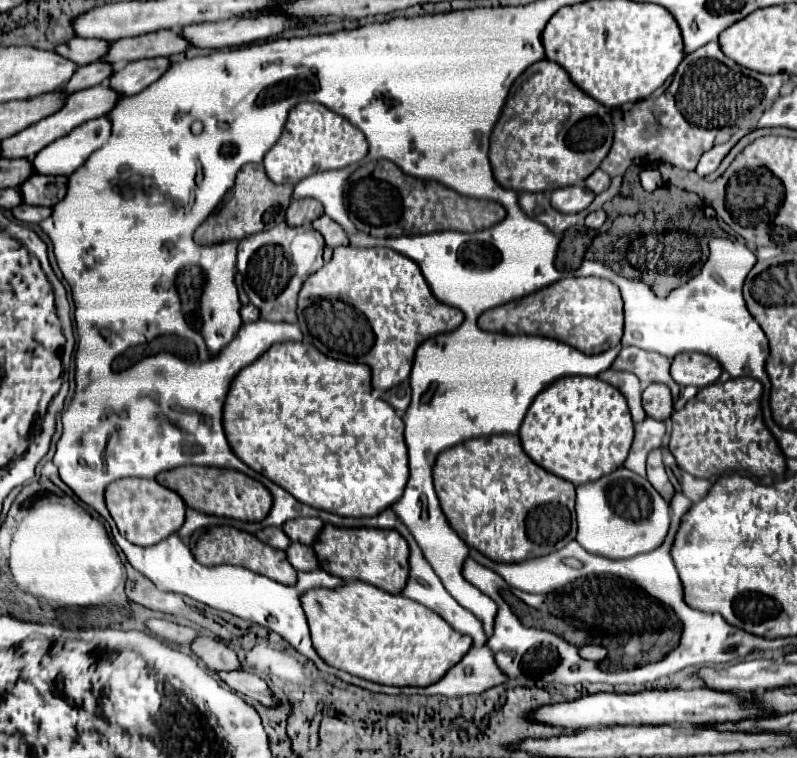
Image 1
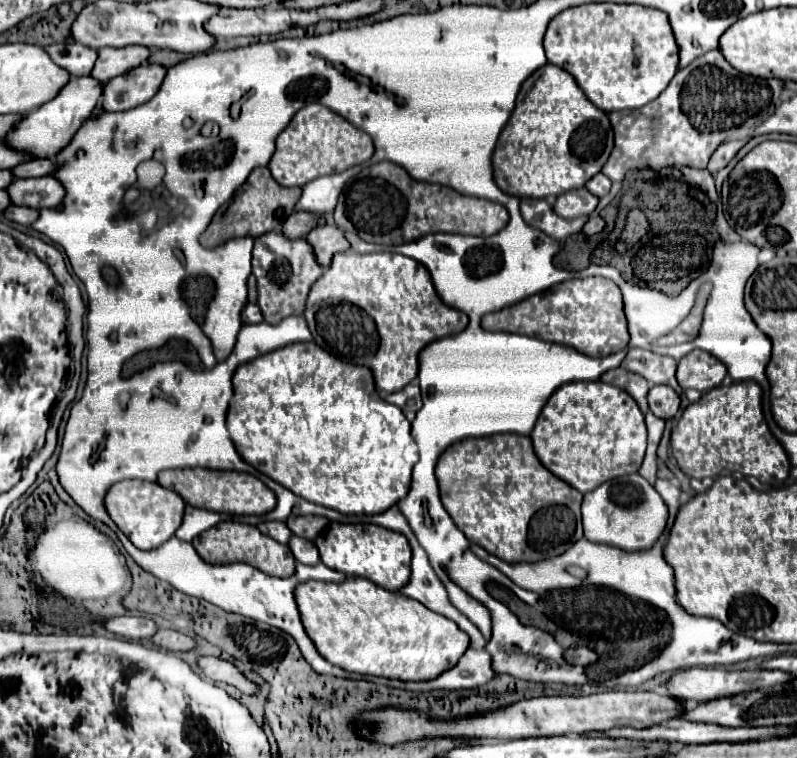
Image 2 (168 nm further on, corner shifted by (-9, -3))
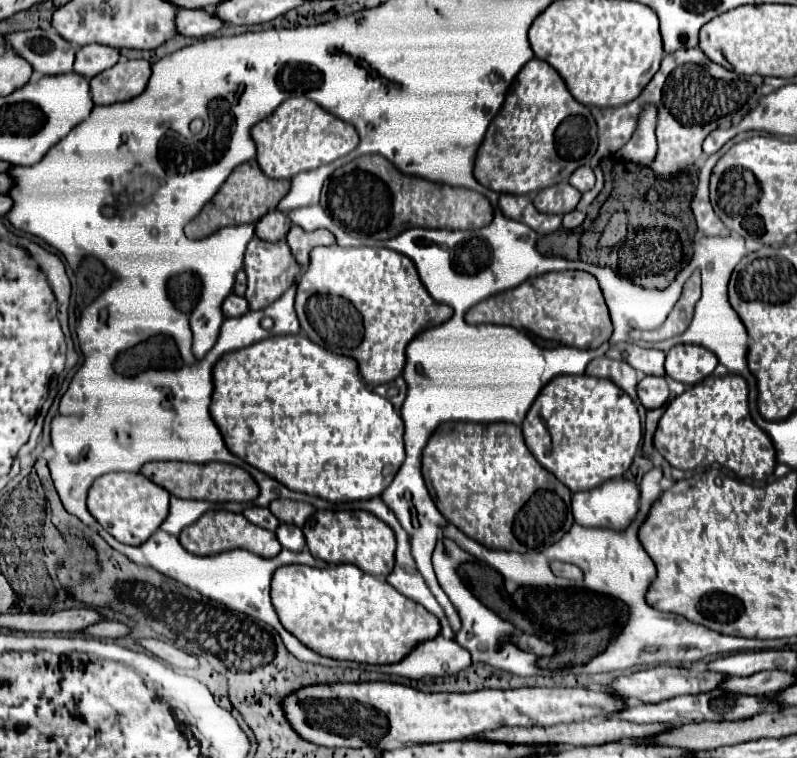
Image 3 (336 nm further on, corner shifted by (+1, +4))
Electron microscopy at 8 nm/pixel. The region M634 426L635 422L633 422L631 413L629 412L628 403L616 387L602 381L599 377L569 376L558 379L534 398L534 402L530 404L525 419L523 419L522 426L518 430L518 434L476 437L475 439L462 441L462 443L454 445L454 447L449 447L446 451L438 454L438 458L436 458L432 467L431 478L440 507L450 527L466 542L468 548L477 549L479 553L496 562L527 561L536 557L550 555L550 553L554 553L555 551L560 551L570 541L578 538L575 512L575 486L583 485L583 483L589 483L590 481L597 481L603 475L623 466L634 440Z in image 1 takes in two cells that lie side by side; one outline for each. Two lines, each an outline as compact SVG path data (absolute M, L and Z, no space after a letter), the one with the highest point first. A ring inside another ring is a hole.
M569 376L552 382L534 398L518 436L536 465L577 486L623 466L634 440L634 426L628 403L616 387L599 377Z
M518 434L476 437L475 439L462 441L462 443L454 445L454 447L447 448L446 451L442 451L442 453L438 454L438 458L436 458L432 467L431 478L436 496L439 499L440 507L450 527L452 527L460 538L466 542L468 548L477 549L479 553L482 553L482 555L488 557L488 559L493 559L496 562L527 561L536 557L550 555L550 553L554 553L555 551L560 551L560 549L568 545L570 541L574 541L578 538L578 526L575 512L575 486L573 483L570 483L570 481L561 479L561 477L557 477L557 475L553 473L548 473L546 469L543 469L540 465L536 465L536 463L526 455L526 452L524 452Z

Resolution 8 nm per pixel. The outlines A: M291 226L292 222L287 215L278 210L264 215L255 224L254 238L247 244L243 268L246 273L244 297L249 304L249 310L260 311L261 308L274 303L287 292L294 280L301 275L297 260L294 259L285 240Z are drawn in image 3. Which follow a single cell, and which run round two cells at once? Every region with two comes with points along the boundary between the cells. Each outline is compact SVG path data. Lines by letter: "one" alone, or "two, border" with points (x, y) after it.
A: two, border (254, 236), (269, 242), (284, 239)

